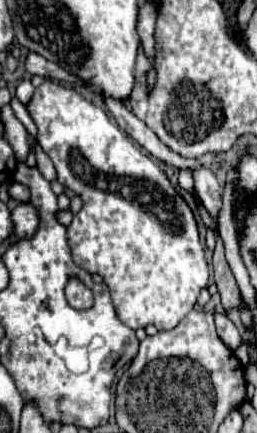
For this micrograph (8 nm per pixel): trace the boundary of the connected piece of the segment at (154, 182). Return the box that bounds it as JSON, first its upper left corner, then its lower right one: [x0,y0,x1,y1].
[28,78,210,330]

